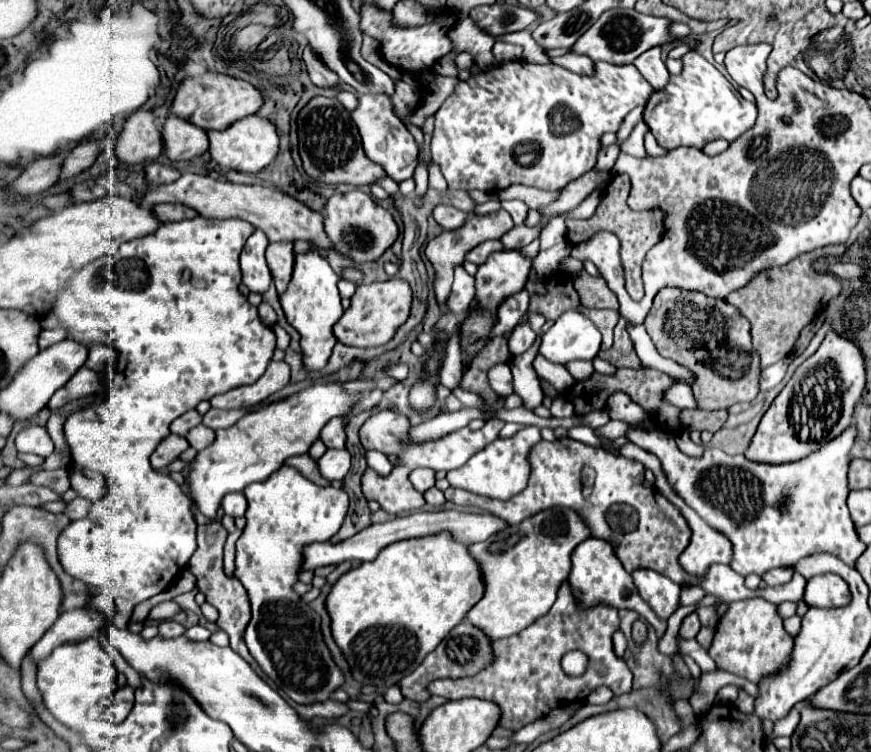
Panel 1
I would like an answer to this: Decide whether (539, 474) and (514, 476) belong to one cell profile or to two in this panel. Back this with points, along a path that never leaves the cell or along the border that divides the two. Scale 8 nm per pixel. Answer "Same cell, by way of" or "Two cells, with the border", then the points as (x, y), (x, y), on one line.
Two cells, with the border (500, 500), (511, 499), (512, 497), (518, 495), (518, 493), (521, 493), (527, 487), (530, 476), (530, 464), (528, 455), (530, 454), (532, 448)

